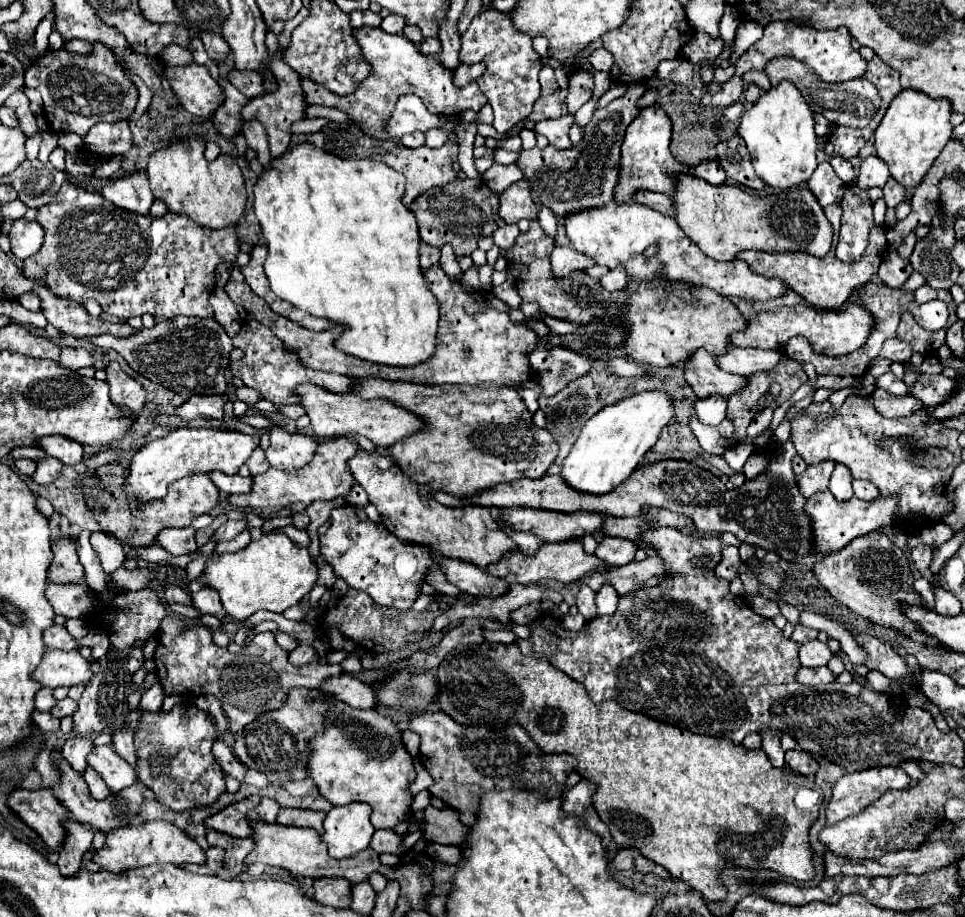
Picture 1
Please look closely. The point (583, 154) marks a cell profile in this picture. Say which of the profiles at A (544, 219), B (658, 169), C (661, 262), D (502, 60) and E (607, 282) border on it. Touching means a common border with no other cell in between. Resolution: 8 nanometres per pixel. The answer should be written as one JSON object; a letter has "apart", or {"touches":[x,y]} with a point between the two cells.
{"A":{"touches":[551,211]},"B":{"touches":[619,153]},"C":{"touches":[587,210]},"D":"apart","E":"apart"}

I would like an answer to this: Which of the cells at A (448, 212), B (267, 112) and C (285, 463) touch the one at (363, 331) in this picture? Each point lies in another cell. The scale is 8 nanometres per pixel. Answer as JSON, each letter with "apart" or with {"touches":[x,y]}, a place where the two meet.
{"A":{"touches":[416,222]},"B":{"touches":[281,154]},"C":"apart"}

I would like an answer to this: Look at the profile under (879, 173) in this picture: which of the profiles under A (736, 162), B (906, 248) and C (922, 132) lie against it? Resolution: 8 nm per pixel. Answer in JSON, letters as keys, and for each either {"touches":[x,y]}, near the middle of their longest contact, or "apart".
{"A":"apart","B":"apart","C":{"touches":[884,161]}}

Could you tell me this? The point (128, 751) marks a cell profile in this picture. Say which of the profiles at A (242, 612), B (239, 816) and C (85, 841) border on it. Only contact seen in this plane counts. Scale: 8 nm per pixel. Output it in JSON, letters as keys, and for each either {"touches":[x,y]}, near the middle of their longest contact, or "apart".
{"A":"apart","B":"apart","C":"apart"}

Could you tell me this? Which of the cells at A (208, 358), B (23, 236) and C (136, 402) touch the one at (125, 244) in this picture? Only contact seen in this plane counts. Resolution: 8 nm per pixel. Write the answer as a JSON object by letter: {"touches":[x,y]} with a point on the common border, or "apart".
{"A":{"touches":[186,316]},"B":{"touches":[43,239]},"C":"apart"}

